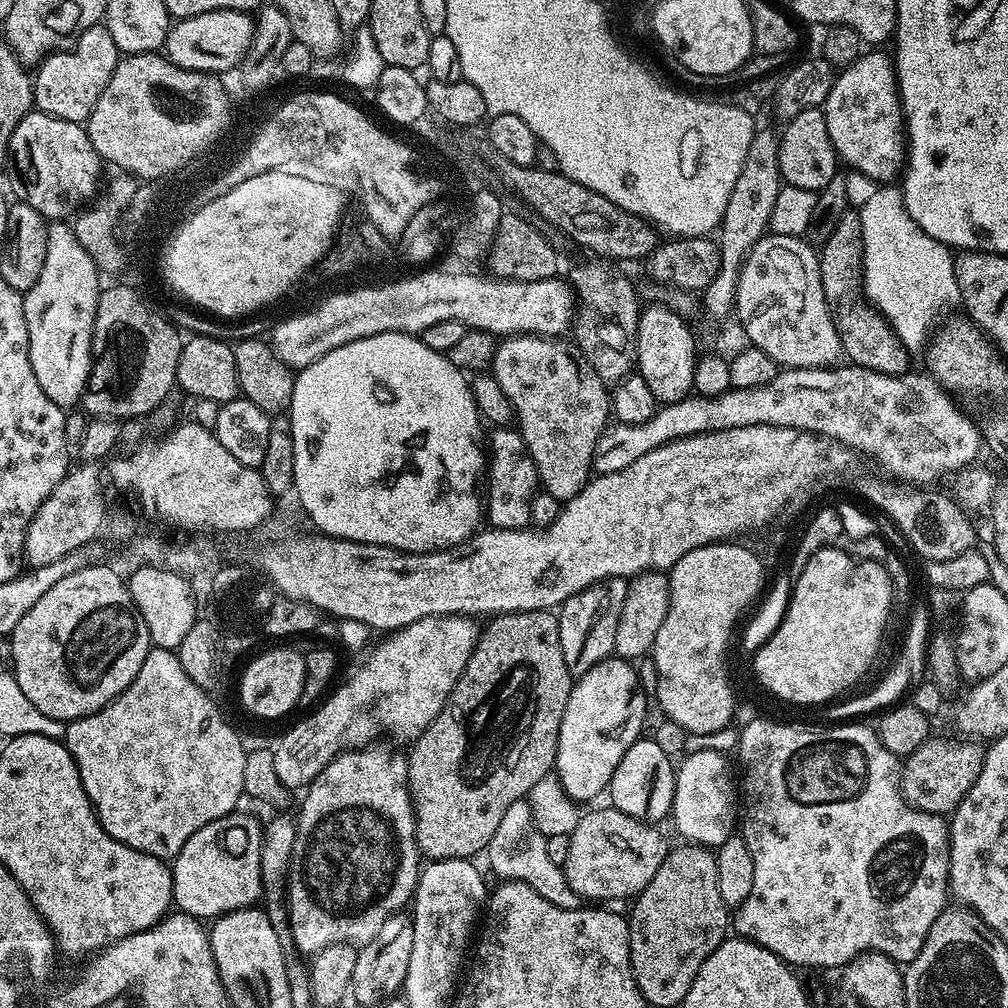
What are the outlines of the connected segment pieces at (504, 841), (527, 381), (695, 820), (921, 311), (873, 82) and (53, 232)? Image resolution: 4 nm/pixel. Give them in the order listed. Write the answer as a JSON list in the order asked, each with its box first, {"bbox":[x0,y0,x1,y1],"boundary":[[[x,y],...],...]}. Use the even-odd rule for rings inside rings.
[{"bbox":[486,800,582,909],"boundary":[[[515,800],[510,804],[494,837],[488,843],[486,857],[491,870],[503,881],[516,880],[530,886],[536,893],[541,894],[548,902],[560,909],[576,909],[581,907],[582,897],[576,891],[570,889],[563,867],[550,861],[546,854],[545,842],[547,837],[536,827],[531,808],[527,801]]]},{"bbox":[490,334,610,502],"boundary":[[[517,334],[501,339],[499,343],[495,345],[494,355],[490,360],[490,372],[491,375],[496,377],[498,386],[505,392],[505,397],[508,399],[511,411],[516,411],[515,423],[518,425],[518,431],[520,436],[524,440],[524,446],[526,449],[527,459],[536,467],[536,472],[540,475],[540,480],[544,483],[543,491],[547,495],[551,496],[553,500],[557,502],[567,502],[572,497],[577,496],[580,493],[580,489],[588,483],[590,479],[590,473],[594,468],[594,457],[597,455],[598,447],[596,443],[600,440],[600,431],[604,428],[604,423],[610,420],[610,392],[604,388],[606,387],[606,381],[602,378],[598,378],[598,374],[594,374],[594,370],[590,366],[590,362],[586,362],[586,358],[580,353],[579,348],[571,339],[568,340],[543,340],[545,337],[540,334]]]},{"bbox":[671,747,738,850],"boundary":[[[697,747],[684,761],[679,761],[676,768],[676,785],[674,786],[674,798],[672,799],[671,823],[676,823],[678,831],[684,835],[685,841],[702,844],[715,850],[720,844],[733,835],[738,824],[738,788],[734,783],[734,772],[728,769],[728,756],[714,749],[702,749]]]},{"bbox":[858,186,960,350],"boundary":[[[880,186],[877,192],[872,192],[864,200],[864,205],[858,208],[861,238],[864,247],[864,294],[888,320],[898,338],[909,350],[915,350],[925,341],[926,328],[936,308],[942,304],[948,304],[960,300],[958,282],[953,272],[952,256],[950,248],[946,244],[939,244],[930,234],[926,234],[910,218],[910,214],[904,205],[904,193],[896,186]]]},{"bbox":[822,50,906,182],"boundary":[[[868,50],[843,69],[840,77],[828,86],[828,97],[822,101],[826,130],[834,146],[837,157],[852,168],[857,168],[864,176],[876,182],[892,182],[897,179],[902,168],[902,153],[906,148],[906,125],[900,103],[900,87],[896,85],[896,65],[893,57],[884,50]]]},{"bbox":[23,222,102,410],"boundary":[[[68,222],[49,223],[42,272],[38,274],[34,286],[23,293],[24,316],[28,335],[28,361],[34,370],[34,378],[38,380],[38,386],[42,386],[42,394],[65,410],[75,409],[81,403],[92,369],[92,327],[96,321],[96,304],[100,301],[102,291],[99,275],[98,267],[75,237],[73,225]]]}]

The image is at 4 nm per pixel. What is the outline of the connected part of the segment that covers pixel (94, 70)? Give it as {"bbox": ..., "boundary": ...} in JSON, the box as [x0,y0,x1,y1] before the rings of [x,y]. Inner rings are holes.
{"bbox":[33,25,120,123],"boundary":[[[105,25],[88,27],[79,33],[72,50],[60,50],[46,56],[33,77],[33,105],[44,113],[63,120],[83,123],[96,105],[102,89],[120,59],[119,51]]]}

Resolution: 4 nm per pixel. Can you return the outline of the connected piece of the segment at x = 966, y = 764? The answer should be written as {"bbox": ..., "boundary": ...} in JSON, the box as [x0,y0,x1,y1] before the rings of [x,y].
{"bbox":[900,738,984,814],"boundary":[[[929,738],[918,750],[903,757],[900,769],[900,791],[914,808],[924,812],[951,814],[964,801],[964,796],[974,786],[984,765],[983,743],[972,738],[962,740],[935,740]]]}

